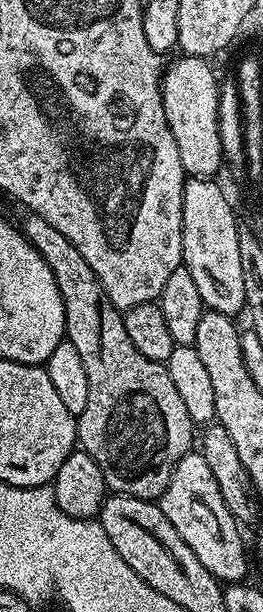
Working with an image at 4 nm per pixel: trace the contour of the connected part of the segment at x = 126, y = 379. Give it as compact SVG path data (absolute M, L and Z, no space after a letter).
M26 212L25 222L19 228L25 237L43 255L47 267L55 275L55 283L59 287L59 295L65 308L65 337L79 351L79 359L83 359L83 367L87 371L87 407L83 407L83 415L77 418L77 439L80 448L85 450L95 463L99 463L99 471L103 471L106 486L114 494L127 497L160 498L167 487L179 459L190 452L195 445L195 426L191 415L187 415L187 407L179 391L175 391L175 383L171 383L171 375L160 361L147 359L131 343L127 335L127 327L122 310L114 307L111 299L107 299L107 291L99 283L95 271L87 267L87 259L75 251L71 239L66 239L60 231L55 231L47 219Z

